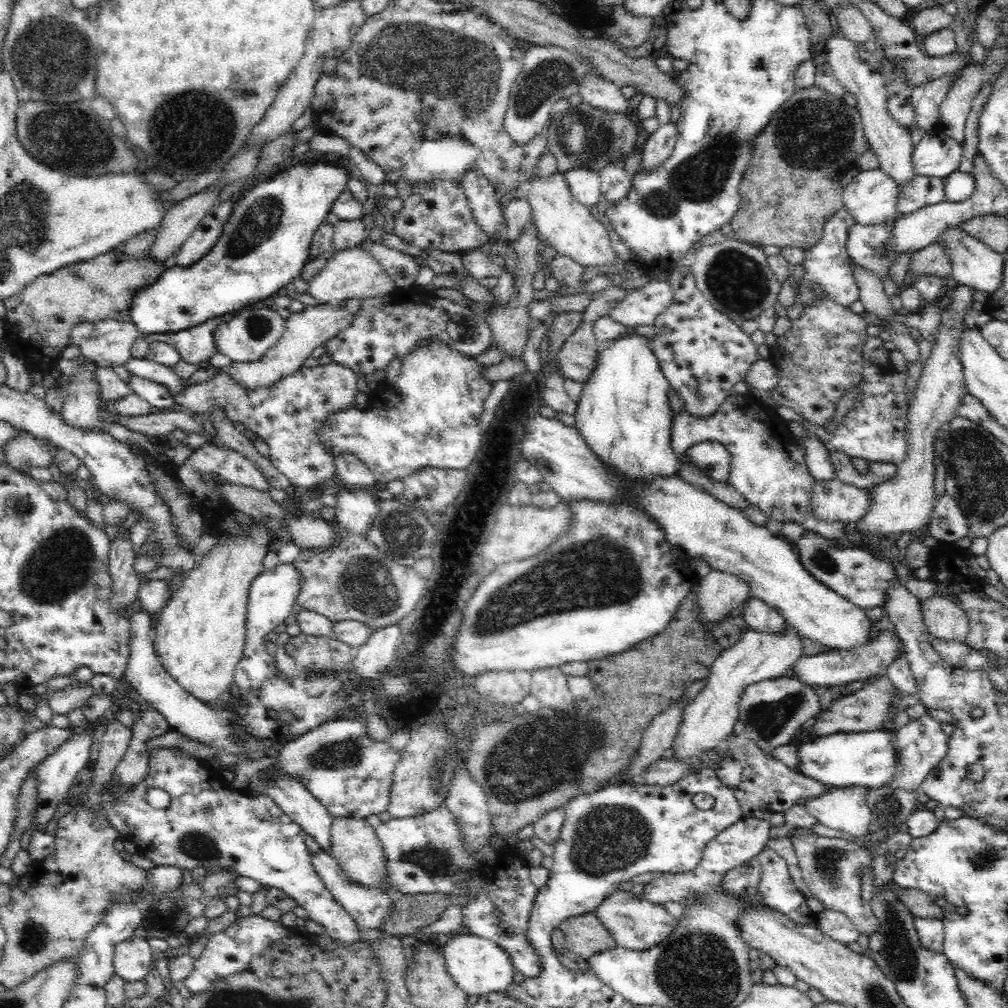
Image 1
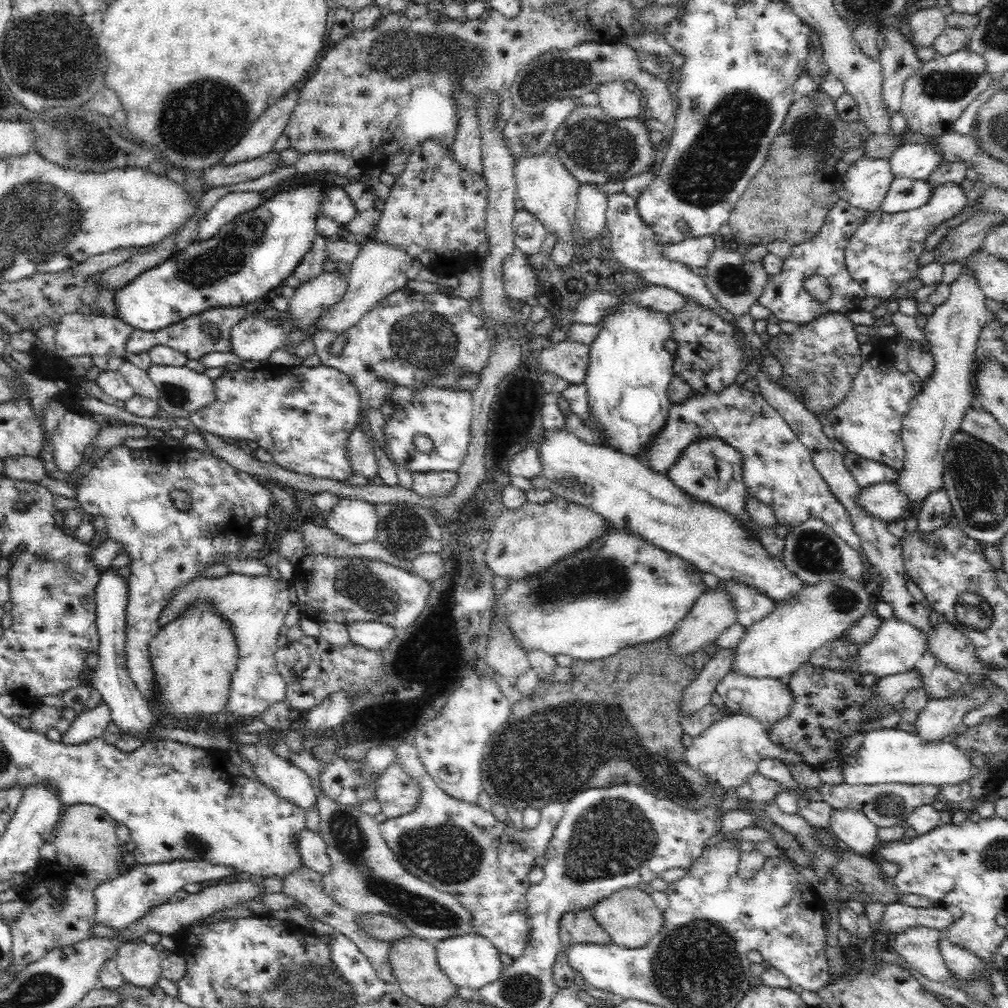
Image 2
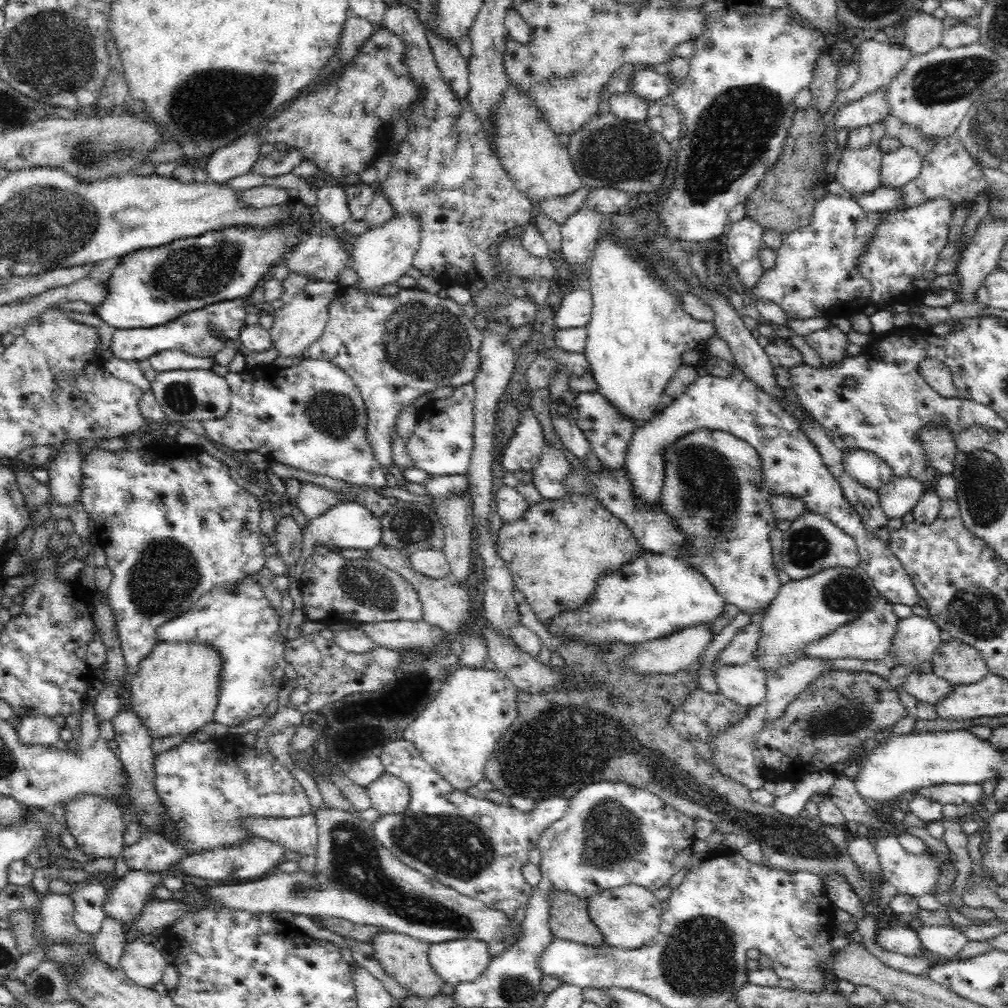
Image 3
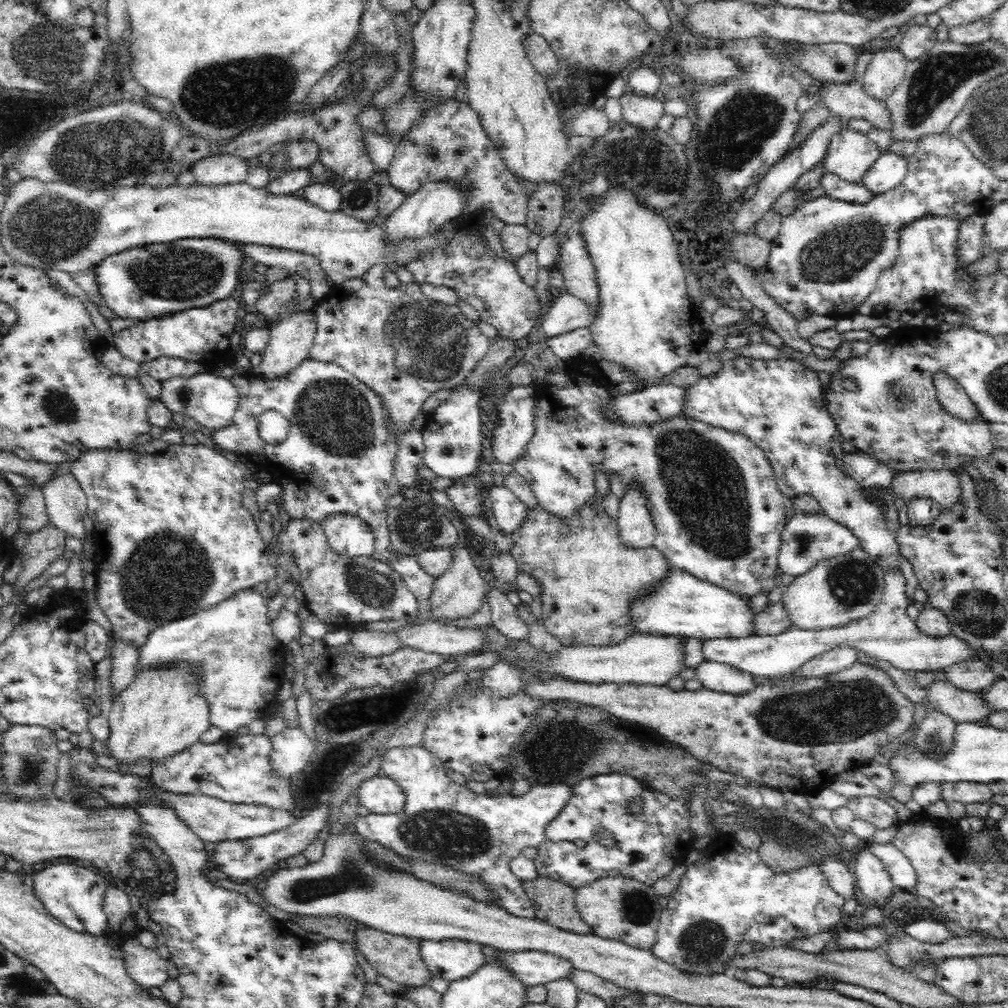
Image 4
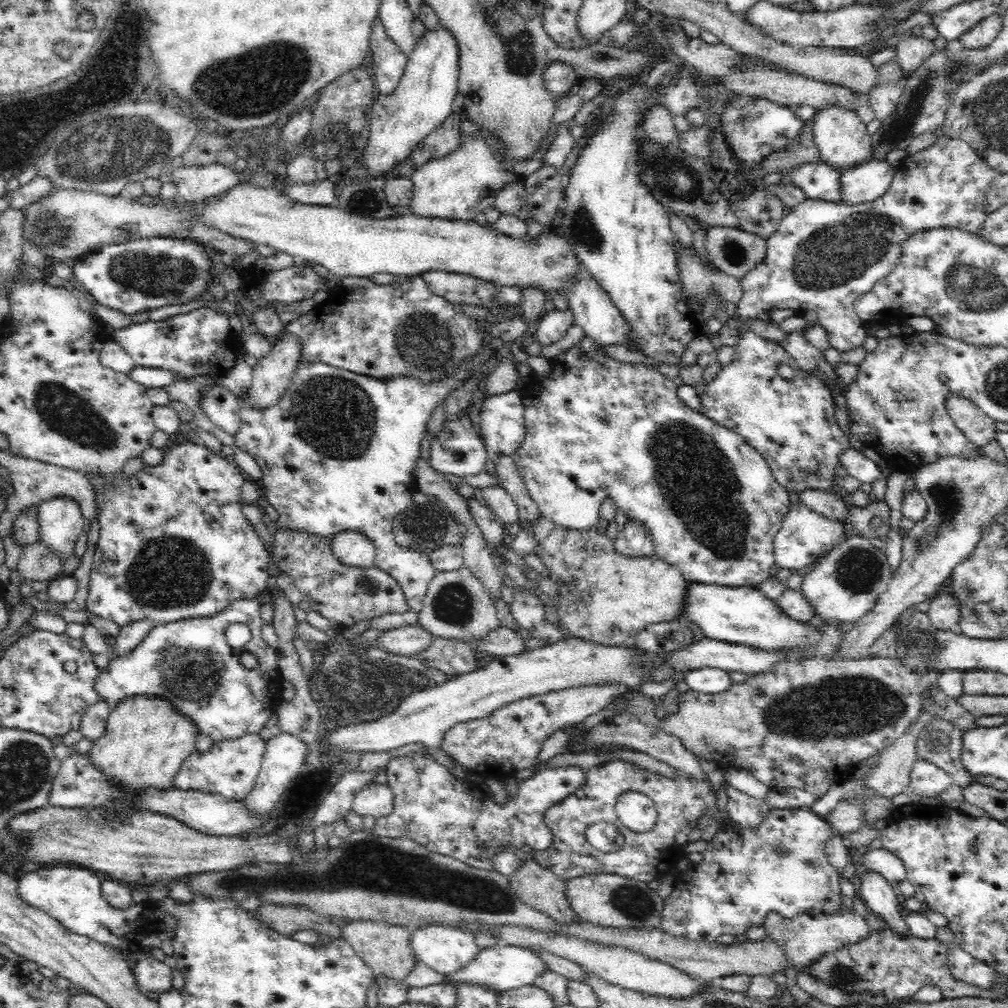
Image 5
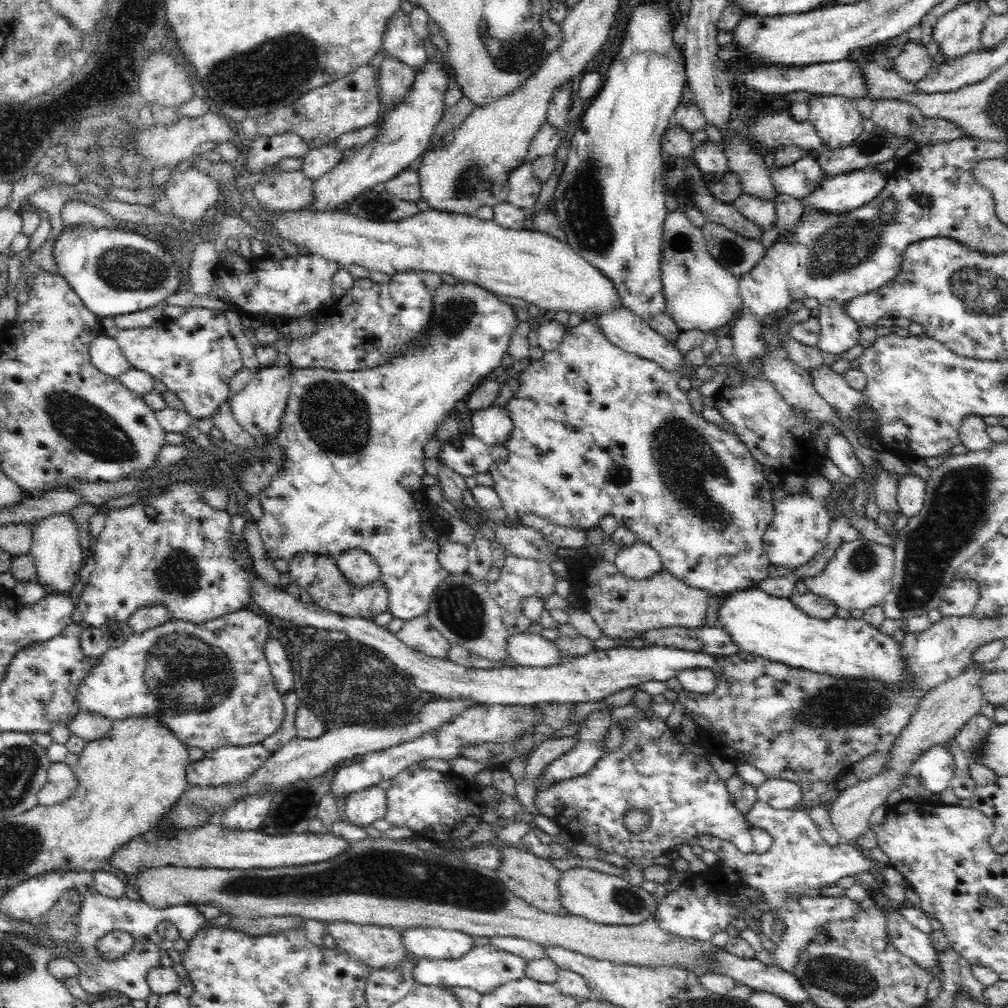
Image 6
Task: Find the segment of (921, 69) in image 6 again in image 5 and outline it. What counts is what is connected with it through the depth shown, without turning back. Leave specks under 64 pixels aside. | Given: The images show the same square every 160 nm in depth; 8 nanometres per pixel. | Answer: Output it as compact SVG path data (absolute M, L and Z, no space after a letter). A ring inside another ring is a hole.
M915 35L898 41L893 47L896 62L902 69L905 78L912 74L916 68L920 68L922 62L926 62L926 58L930 58L935 50L932 40Z

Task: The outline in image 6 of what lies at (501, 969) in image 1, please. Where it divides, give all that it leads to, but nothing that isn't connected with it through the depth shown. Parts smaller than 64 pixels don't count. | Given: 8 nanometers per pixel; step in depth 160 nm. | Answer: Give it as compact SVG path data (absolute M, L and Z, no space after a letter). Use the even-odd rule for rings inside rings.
M416 927L401 929L406 952L430 960L458 960L474 948L473 936L456 929Z

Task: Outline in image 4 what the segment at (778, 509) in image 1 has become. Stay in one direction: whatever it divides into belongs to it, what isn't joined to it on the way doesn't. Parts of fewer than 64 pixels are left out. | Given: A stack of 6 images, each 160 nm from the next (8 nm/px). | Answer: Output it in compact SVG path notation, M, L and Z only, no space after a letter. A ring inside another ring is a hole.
M779 356L776 360L737 358L724 361L723 364L724 368L718 374L698 380L697 384L686 389L683 414L730 432L742 433L764 451L772 466L776 485L785 498L812 495L820 503L822 514L849 528L864 547L864 551L872 556L882 570L890 567L900 568L899 541L896 540L896 532L891 532L886 526L889 504L882 499L876 503L870 502L866 498L866 491L836 466L832 440L840 440L840 431L825 404L824 387L817 379L817 373L798 364L797 360L789 360L785 356ZM626 490L619 503L617 533L626 548L650 548L657 534L653 520L637 490Z

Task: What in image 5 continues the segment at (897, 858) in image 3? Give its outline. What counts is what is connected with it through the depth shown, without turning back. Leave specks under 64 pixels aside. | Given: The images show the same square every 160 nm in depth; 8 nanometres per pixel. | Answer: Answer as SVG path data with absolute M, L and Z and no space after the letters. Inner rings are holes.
M864 850L860 858L864 870L875 872L882 876L888 883L895 886L907 880L907 872L900 859L896 859L890 852L883 850Z

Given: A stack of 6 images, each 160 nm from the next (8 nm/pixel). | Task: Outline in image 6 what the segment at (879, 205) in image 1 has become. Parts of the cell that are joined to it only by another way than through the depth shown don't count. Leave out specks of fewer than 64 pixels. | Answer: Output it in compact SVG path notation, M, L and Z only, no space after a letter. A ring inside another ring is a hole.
M813 95L807 103L809 121L825 142L825 147L848 146L862 134L864 118L854 99Z

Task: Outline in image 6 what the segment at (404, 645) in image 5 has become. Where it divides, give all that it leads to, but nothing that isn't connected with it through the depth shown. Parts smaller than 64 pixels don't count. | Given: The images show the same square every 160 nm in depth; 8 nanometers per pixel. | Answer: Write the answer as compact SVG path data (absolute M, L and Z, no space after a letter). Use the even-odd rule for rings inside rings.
M425 613L424 616L406 621L396 635L410 648L434 658L448 659L451 642L431 624Z

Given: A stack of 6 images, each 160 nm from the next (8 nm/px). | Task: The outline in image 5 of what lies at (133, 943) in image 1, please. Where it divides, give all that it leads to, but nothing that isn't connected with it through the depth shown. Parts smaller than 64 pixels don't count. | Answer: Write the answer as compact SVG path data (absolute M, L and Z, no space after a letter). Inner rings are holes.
M154 957L141 959L132 970L139 990L148 992L168 992L172 987L172 968L156 960Z

